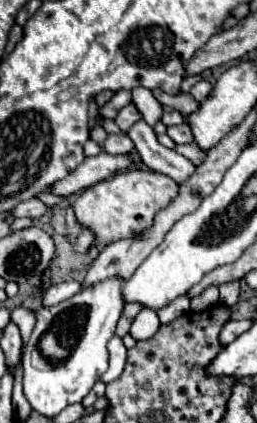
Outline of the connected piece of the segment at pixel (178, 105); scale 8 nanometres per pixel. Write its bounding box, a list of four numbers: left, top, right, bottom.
[151,89,201,117]

